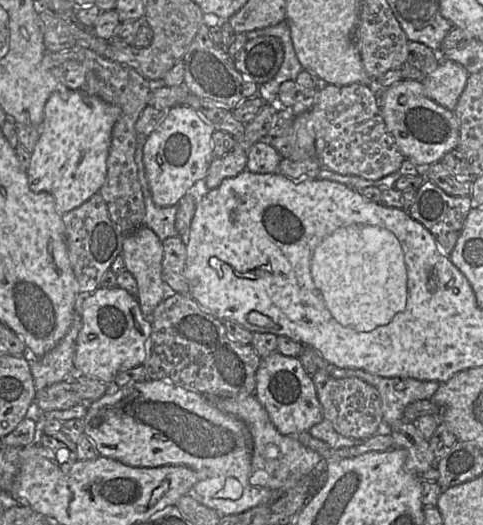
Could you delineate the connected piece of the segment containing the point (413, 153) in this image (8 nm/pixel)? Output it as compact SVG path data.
M403 79L384 89L380 96L380 111L386 128L405 159L415 166L439 162L459 142L459 122L450 111L426 96L421 81Z

